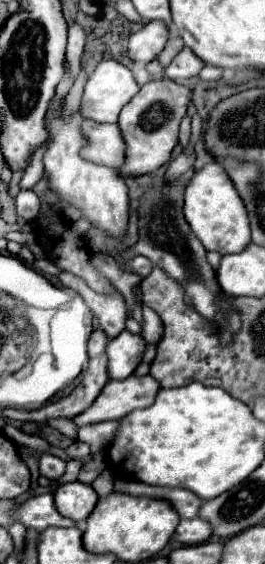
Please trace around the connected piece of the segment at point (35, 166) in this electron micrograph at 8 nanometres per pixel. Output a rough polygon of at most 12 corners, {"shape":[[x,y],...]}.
{"shape":[[47,143],[33,155],[29,169],[19,183],[21,189],[31,187],[41,179]]}

